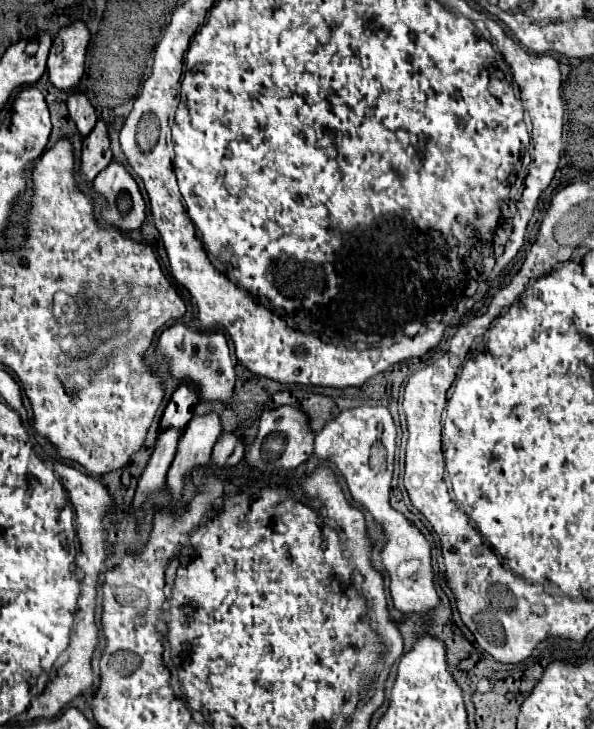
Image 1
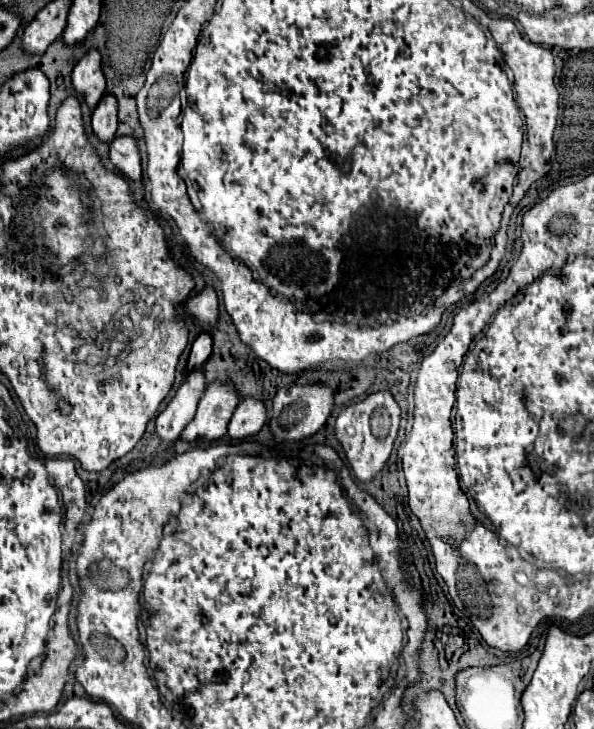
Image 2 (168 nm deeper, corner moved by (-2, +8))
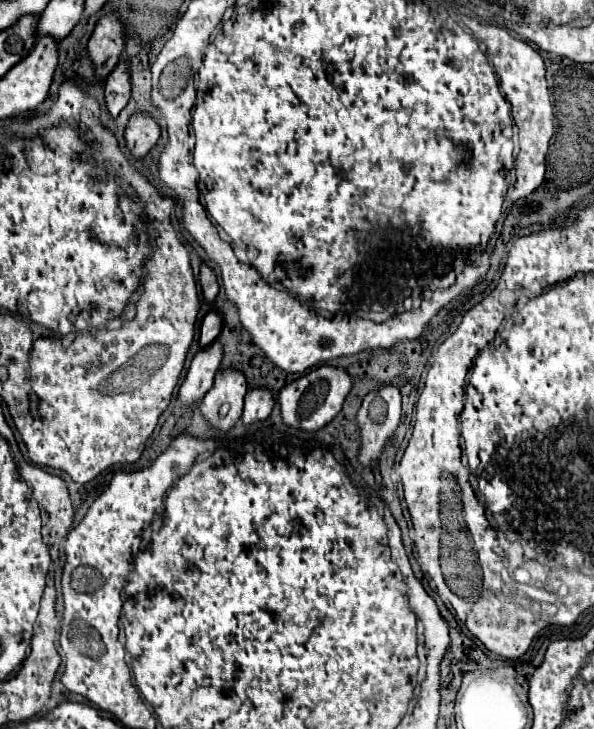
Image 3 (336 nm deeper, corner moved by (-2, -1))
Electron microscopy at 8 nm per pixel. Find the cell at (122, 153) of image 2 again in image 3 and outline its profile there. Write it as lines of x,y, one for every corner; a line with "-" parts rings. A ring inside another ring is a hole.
133,113
125,129
127,149
135,157
145,157
161,135
159,123
149,113

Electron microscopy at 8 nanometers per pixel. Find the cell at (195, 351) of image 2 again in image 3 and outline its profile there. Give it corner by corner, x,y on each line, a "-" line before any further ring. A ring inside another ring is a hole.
211,309
205,315
205,319
201,323
201,339
199,339
201,347
207,347
207,343
213,343
213,339
217,339
217,335
221,333
221,321
223,321
221,317
223,315
217,309

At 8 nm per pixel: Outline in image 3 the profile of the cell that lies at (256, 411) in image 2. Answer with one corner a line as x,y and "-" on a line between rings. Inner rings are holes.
255,387
247,393
245,397
245,409
243,409
243,417
241,421
245,425
257,423
257,421
265,421
275,405
277,397
271,393
269,387

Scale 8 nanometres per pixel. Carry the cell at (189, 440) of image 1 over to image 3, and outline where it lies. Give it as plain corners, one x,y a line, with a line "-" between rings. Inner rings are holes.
219,369
215,375
215,385
201,401
203,417
221,431
231,429
241,419
243,399
247,391
247,379
239,369
-
221,405
229,405
229,413
225,417
219,415

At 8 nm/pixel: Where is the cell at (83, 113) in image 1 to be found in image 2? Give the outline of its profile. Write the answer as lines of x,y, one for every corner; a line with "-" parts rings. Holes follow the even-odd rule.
89,50
73,68
71,74
75,92
81,94
81,98
87,102
89,110
95,110
97,102
101,100
105,92
105,76
101,72
101,56
95,50

